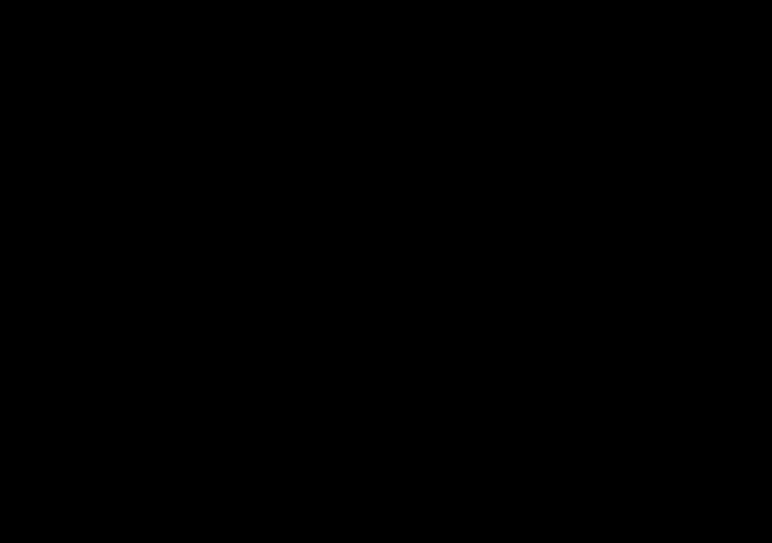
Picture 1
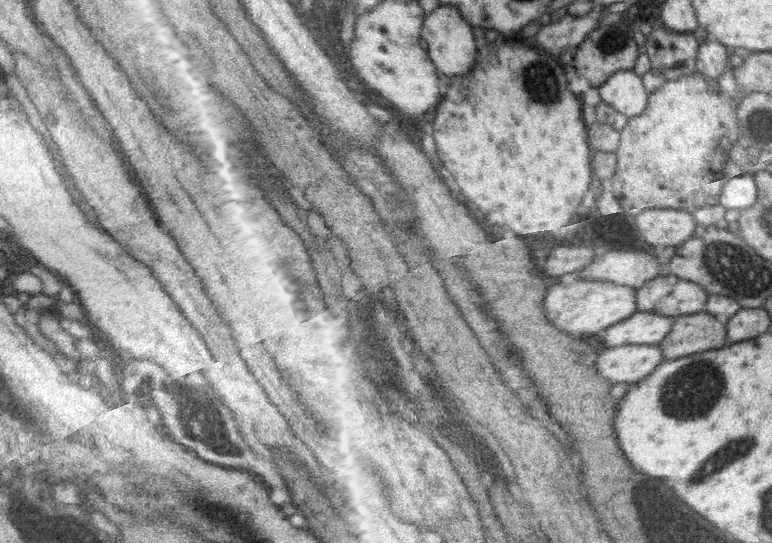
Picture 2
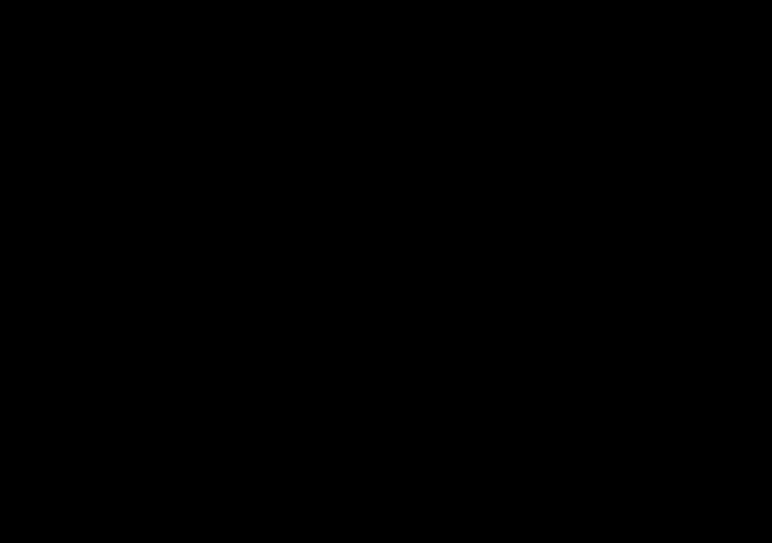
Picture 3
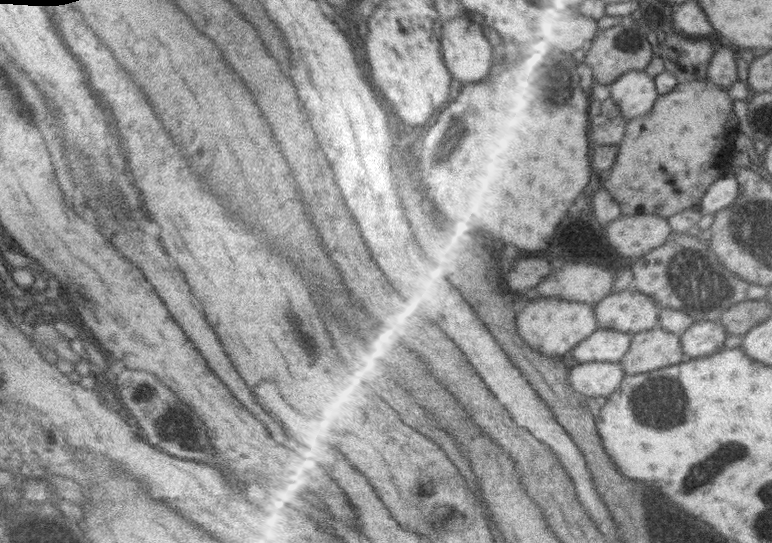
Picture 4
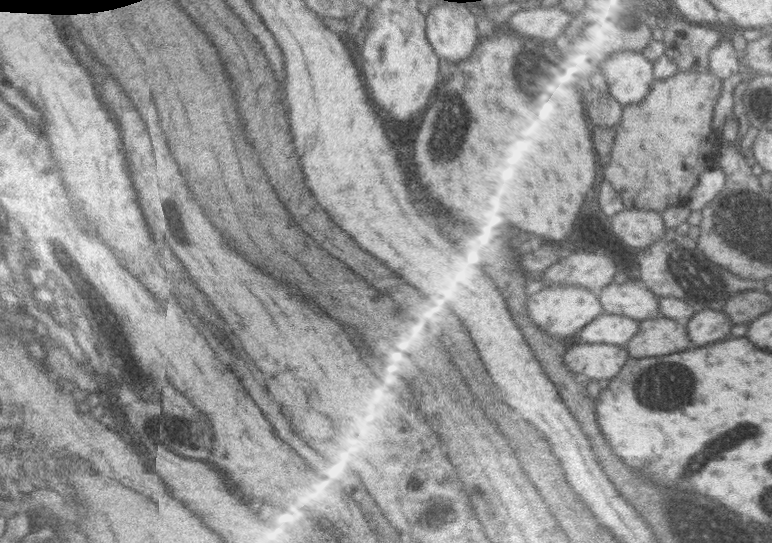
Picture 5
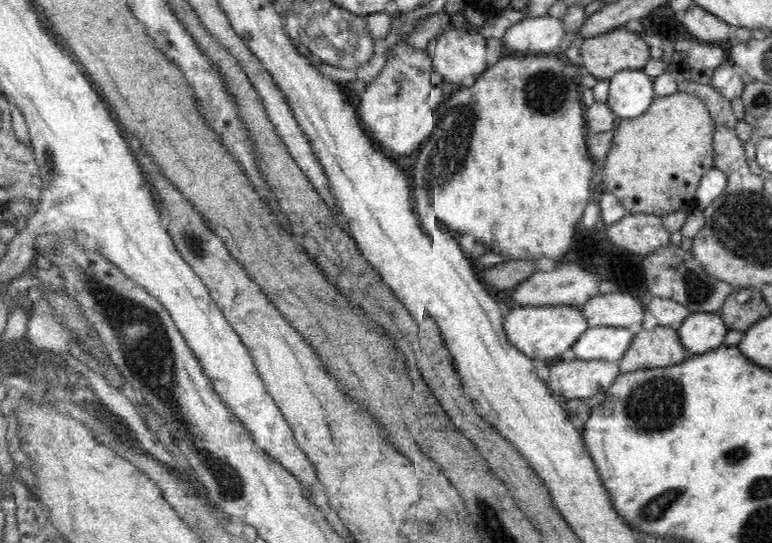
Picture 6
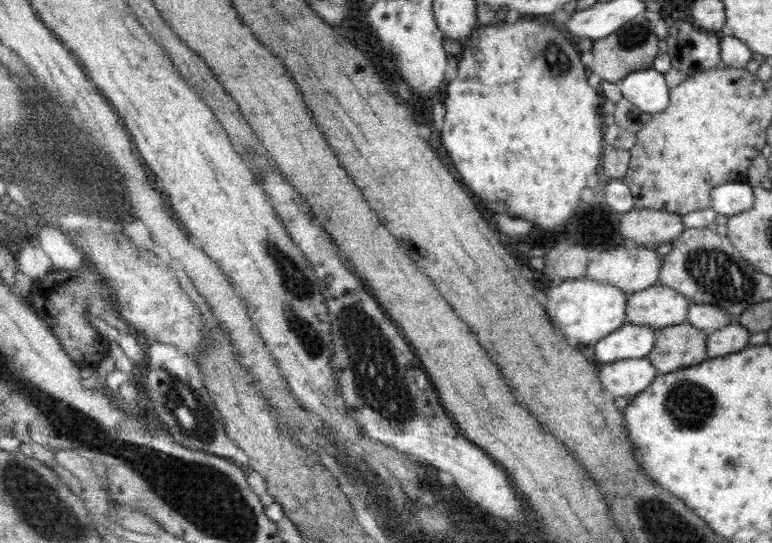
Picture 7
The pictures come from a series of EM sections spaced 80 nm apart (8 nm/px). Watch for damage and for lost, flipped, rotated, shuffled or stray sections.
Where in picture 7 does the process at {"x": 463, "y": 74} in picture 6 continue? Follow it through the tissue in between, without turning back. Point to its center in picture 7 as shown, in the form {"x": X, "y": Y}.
{"x": 456, "y": 8}

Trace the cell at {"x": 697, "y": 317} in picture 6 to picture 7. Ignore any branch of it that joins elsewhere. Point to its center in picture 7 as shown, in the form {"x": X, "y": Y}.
{"x": 730, "y": 339}

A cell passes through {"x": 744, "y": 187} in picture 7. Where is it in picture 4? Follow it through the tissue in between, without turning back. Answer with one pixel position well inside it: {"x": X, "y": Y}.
{"x": 724, "y": 191}

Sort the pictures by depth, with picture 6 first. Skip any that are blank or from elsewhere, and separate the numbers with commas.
6, 5, 4, 2, 7

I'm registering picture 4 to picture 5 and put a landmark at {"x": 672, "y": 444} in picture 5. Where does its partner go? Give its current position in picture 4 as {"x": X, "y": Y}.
{"x": 662, "y": 466}

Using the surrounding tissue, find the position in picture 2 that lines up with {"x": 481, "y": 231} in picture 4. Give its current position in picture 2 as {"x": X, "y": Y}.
{"x": 494, "y": 233}

